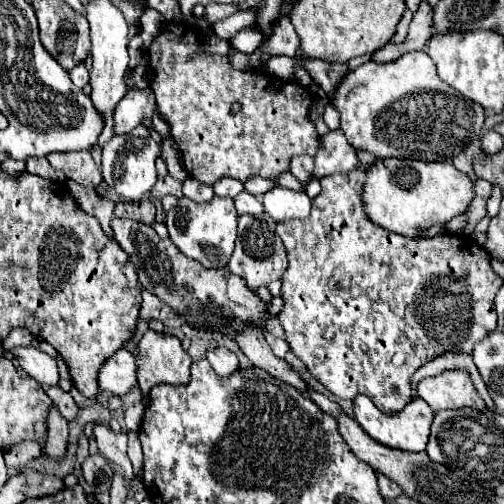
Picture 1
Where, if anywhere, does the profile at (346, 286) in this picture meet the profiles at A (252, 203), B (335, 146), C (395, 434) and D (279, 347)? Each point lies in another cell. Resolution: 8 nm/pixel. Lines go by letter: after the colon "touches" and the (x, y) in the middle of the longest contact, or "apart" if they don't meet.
A: apart
B: touches (334, 174)
C: touches (380, 408)
D: touches (287, 343)

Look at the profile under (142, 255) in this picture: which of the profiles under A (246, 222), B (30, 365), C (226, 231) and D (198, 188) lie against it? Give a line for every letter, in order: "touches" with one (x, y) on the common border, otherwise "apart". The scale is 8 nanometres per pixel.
A: touches (241, 278)
B: apart
C: touches (193, 258)
D: apart

